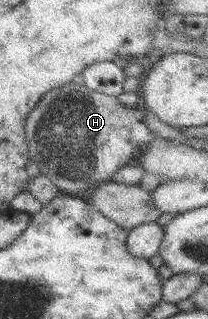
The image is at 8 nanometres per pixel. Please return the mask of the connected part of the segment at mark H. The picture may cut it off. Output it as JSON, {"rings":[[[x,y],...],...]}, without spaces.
{"rings":[[[73,83],[66,84],[47,93],[27,120],[26,136],[31,160],[40,169],[40,174],[49,178],[60,192],[81,196],[96,186],[111,182],[111,178],[115,178],[119,170],[136,163],[143,150],[159,138],[149,130],[146,120],[145,111],[125,106],[119,97],[95,92],[89,87]]]}

